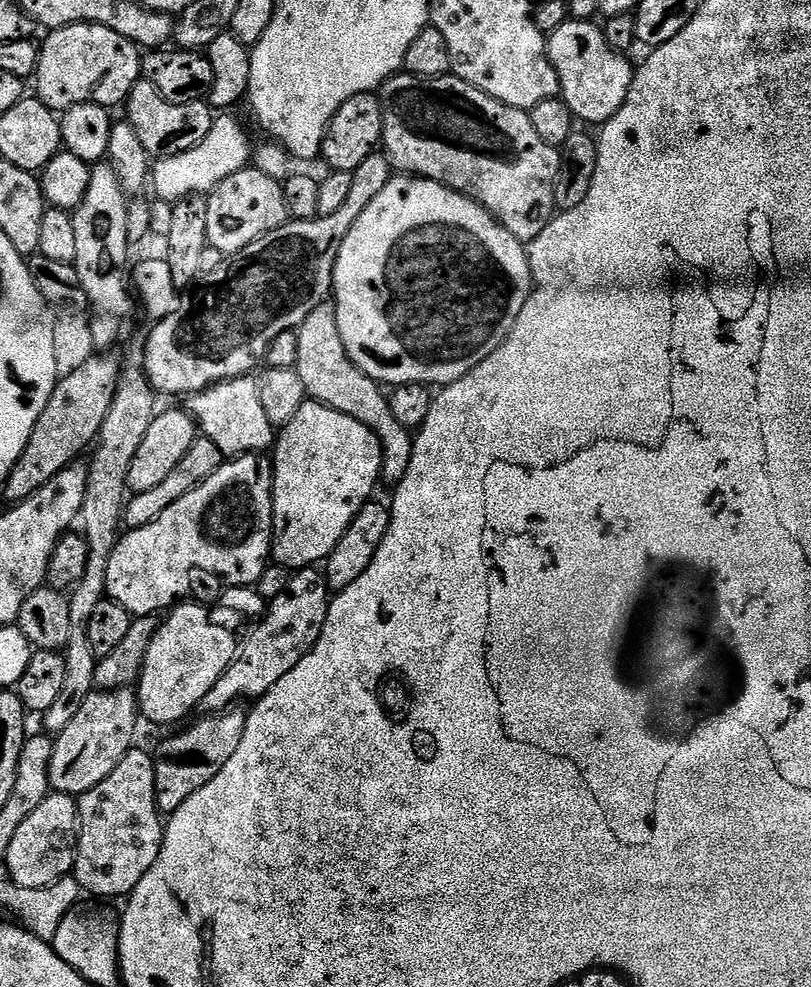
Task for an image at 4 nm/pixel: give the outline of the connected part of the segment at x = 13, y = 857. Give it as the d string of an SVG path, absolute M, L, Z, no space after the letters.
M52 792L44 799L42 806L14 830L14 839L10 842L10 850L3 863L8 867L7 879L19 887L48 887L69 875L76 867L76 843L80 837L80 805L77 797L67 796L61 792Z

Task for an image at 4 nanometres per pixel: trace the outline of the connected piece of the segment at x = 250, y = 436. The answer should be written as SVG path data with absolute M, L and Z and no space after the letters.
M251 375L239 376L236 380L223 380L205 392L193 392L186 400L186 411L193 420L200 436L210 438L225 458L264 454L275 445L277 429L266 418L256 380Z

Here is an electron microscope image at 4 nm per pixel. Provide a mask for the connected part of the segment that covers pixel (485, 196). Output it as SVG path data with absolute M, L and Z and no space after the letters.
M397 74L380 85L378 95L384 123L382 151L393 169L433 180L470 198L521 242L531 242L546 230L557 211L554 182L560 169L560 152L542 142L525 109L506 106L478 90L478 86L470 86L470 82L451 74L438 78Z

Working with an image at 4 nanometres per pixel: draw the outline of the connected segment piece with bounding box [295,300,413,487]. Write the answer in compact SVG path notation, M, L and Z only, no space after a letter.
M324 301L297 328L298 356L295 370L302 379L305 395L315 403L336 409L366 426L380 440L382 466L381 483L386 486L401 485L410 464L413 437L411 431L401 426L388 406L377 381L365 374L346 354L345 344L338 332L336 307Z

